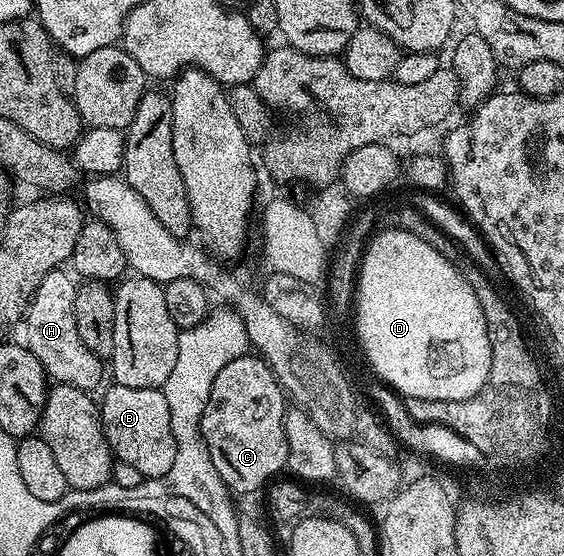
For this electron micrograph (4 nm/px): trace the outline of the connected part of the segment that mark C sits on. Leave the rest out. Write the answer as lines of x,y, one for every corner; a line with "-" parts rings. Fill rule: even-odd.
258,354
233,358
233,362
222,368
221,374
217,374
213,390
209,390
209,402
205,402
205,414
201,414
201,434
213,458
213,466
217,466
217,474
221,474
232,493
258,492
282,473
279,471
287,468
285,418
288,407
283,385
275,377
275,371

